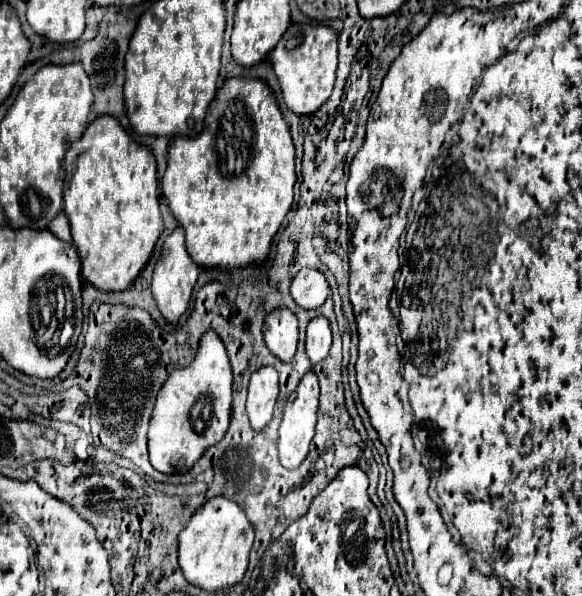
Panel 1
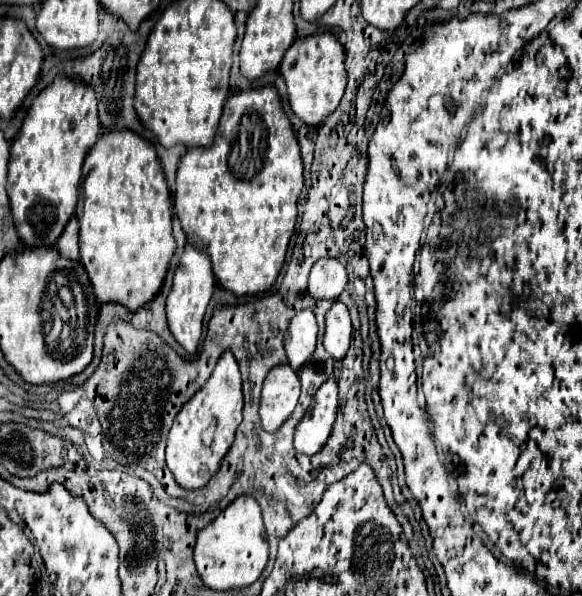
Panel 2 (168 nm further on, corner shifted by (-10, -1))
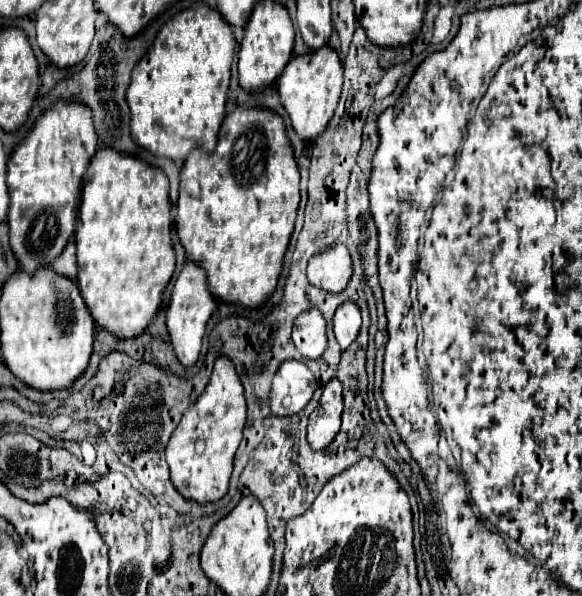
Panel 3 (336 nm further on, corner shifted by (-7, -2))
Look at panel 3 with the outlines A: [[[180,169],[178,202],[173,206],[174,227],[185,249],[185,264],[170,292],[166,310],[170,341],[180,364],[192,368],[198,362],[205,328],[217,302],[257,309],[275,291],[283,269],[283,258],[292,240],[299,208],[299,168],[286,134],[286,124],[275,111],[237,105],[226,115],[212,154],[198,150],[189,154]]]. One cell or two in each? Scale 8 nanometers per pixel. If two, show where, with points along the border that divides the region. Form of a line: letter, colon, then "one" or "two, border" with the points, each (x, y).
A: two, border (186, 260), (194, 262), (205, 272), (207, 289), (217, 301)

